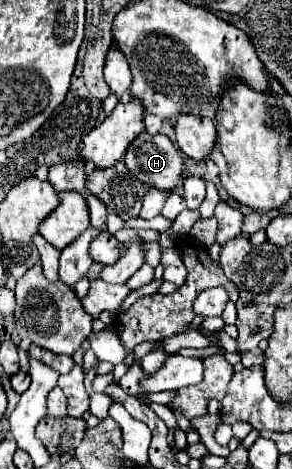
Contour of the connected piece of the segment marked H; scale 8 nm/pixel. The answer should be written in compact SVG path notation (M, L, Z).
M140 132L140 136L130 142L124 164L146 186L166 192L174 190L184 170L182 156L172 140L164 134L150 136L148 132Z

